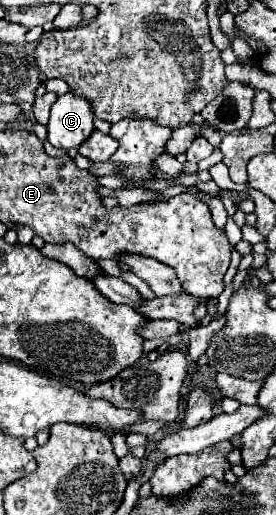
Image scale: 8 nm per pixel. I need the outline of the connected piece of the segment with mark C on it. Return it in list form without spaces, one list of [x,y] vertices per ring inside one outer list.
[[[72,93],[56,99],[50,111],[48,141],[54,147],[72,149],[80,147],[94,131],[94,113],[90,101]]]

